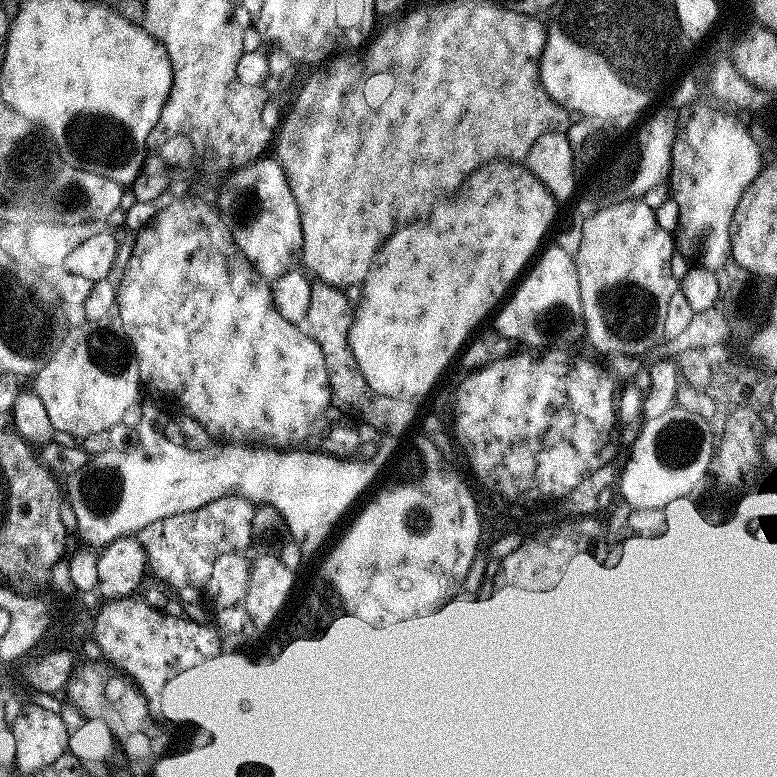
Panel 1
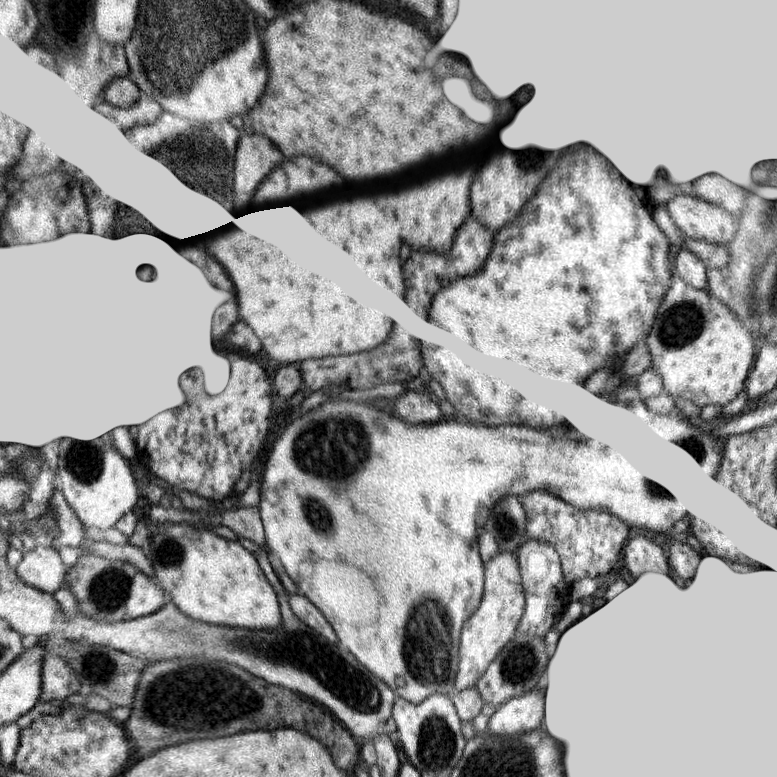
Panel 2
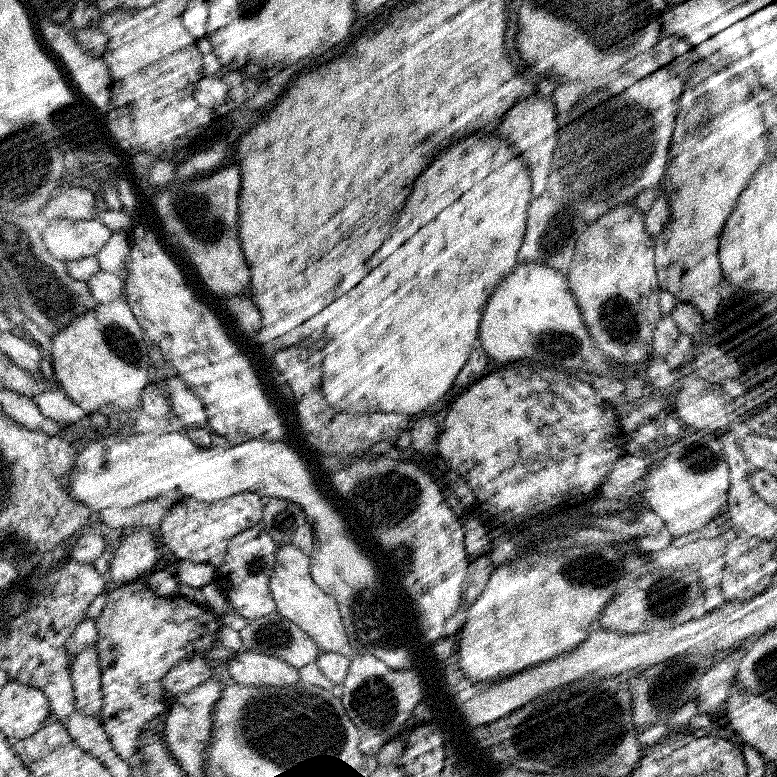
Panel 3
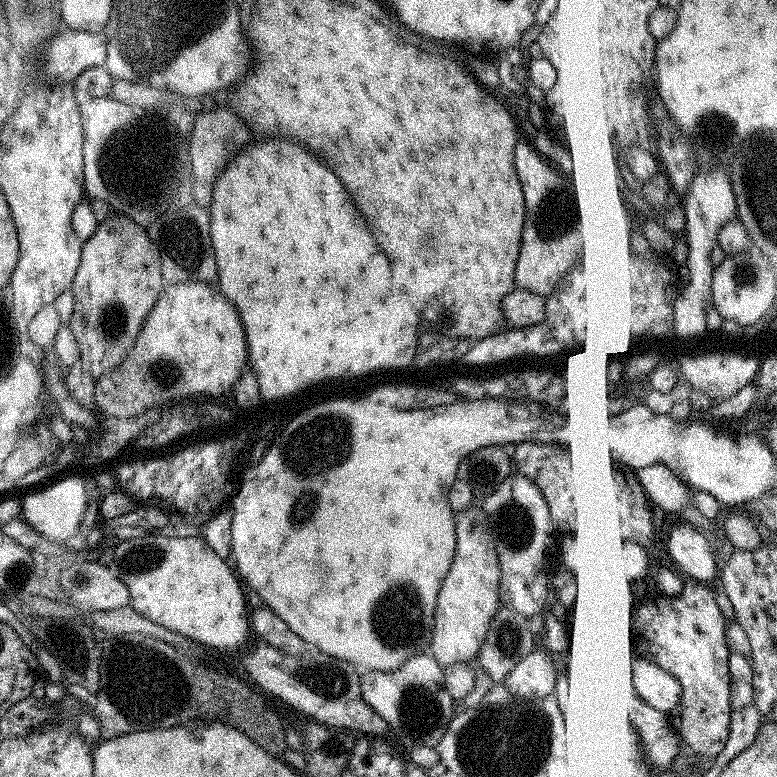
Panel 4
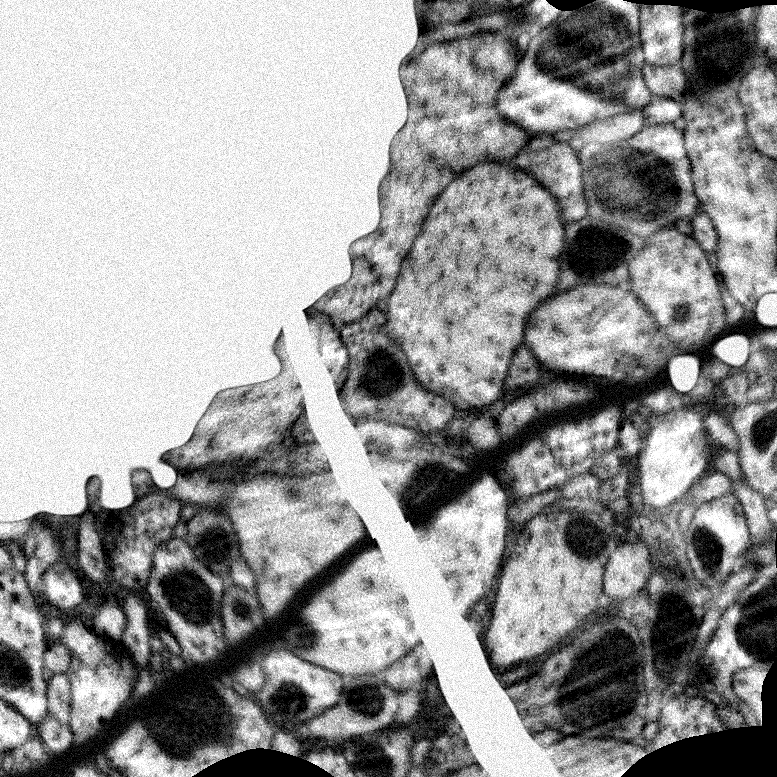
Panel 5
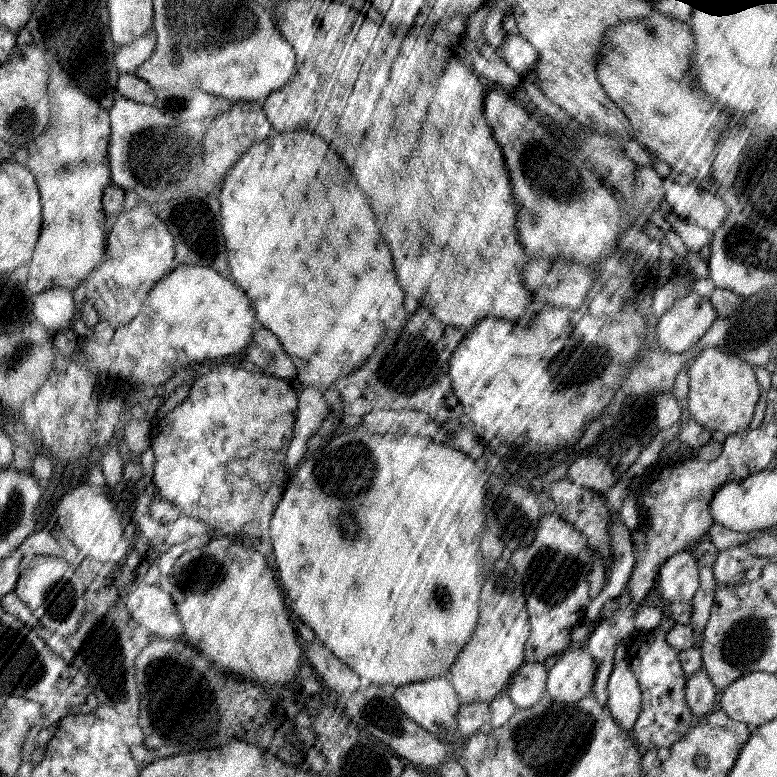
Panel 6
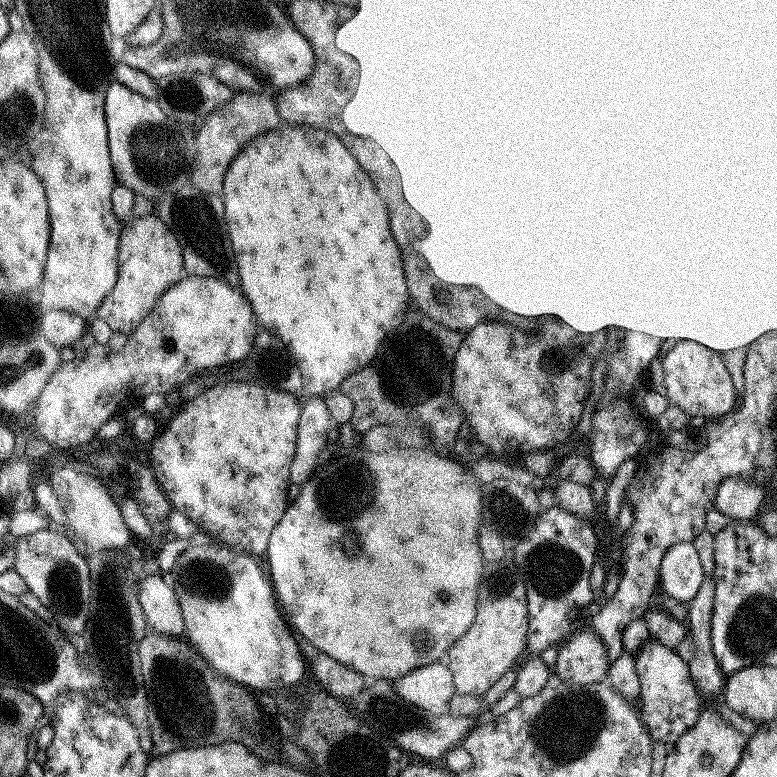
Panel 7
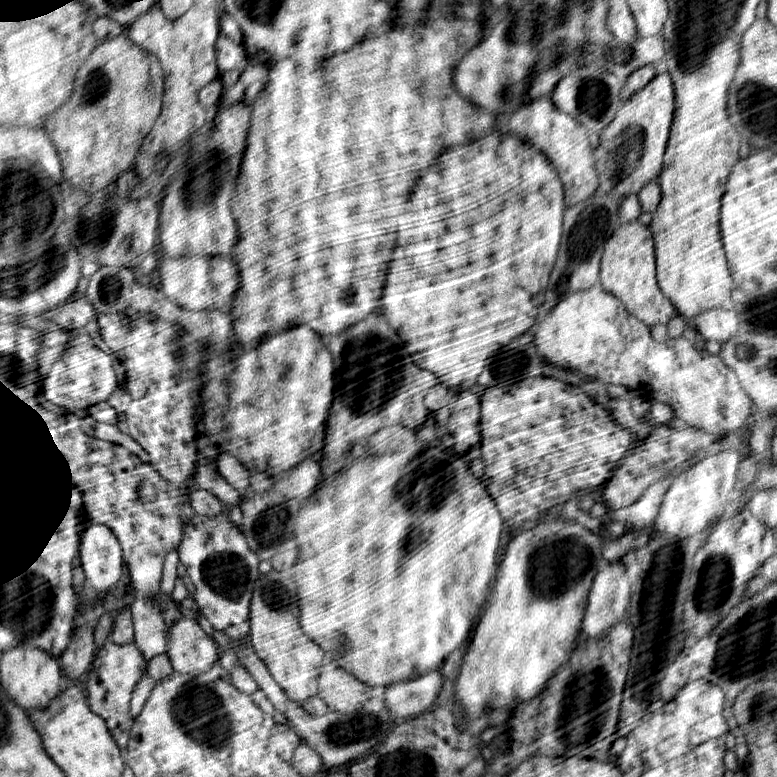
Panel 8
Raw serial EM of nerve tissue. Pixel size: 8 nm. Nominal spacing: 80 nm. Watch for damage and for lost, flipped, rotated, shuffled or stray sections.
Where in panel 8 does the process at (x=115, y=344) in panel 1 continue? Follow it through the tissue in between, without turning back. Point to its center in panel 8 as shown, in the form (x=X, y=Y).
(x=82, y=379)

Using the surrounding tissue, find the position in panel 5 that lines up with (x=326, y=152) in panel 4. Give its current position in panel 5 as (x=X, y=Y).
(x=456, y=172)

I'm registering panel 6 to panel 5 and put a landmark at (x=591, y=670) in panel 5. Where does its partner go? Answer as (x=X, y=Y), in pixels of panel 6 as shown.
(x=192, y=687)

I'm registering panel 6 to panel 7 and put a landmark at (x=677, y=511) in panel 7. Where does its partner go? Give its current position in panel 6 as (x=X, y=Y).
(x=682, y=522)

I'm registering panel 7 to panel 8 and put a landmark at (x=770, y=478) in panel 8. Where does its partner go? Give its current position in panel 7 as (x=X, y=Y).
(x=18, y=495)

